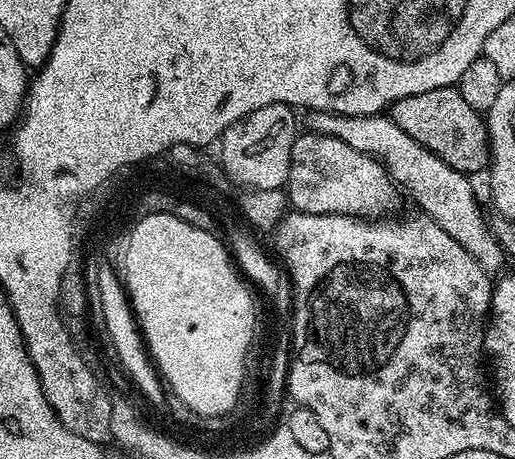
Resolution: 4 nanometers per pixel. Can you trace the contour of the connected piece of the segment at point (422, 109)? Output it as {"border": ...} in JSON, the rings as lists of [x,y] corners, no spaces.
{"border":[[[456,86],[440,87],[400,99],[390,105],[388,115],[409,137],[436,153],[457,172],[475,174],[489,165],[490,137],[485,119],[468,105]]]}

